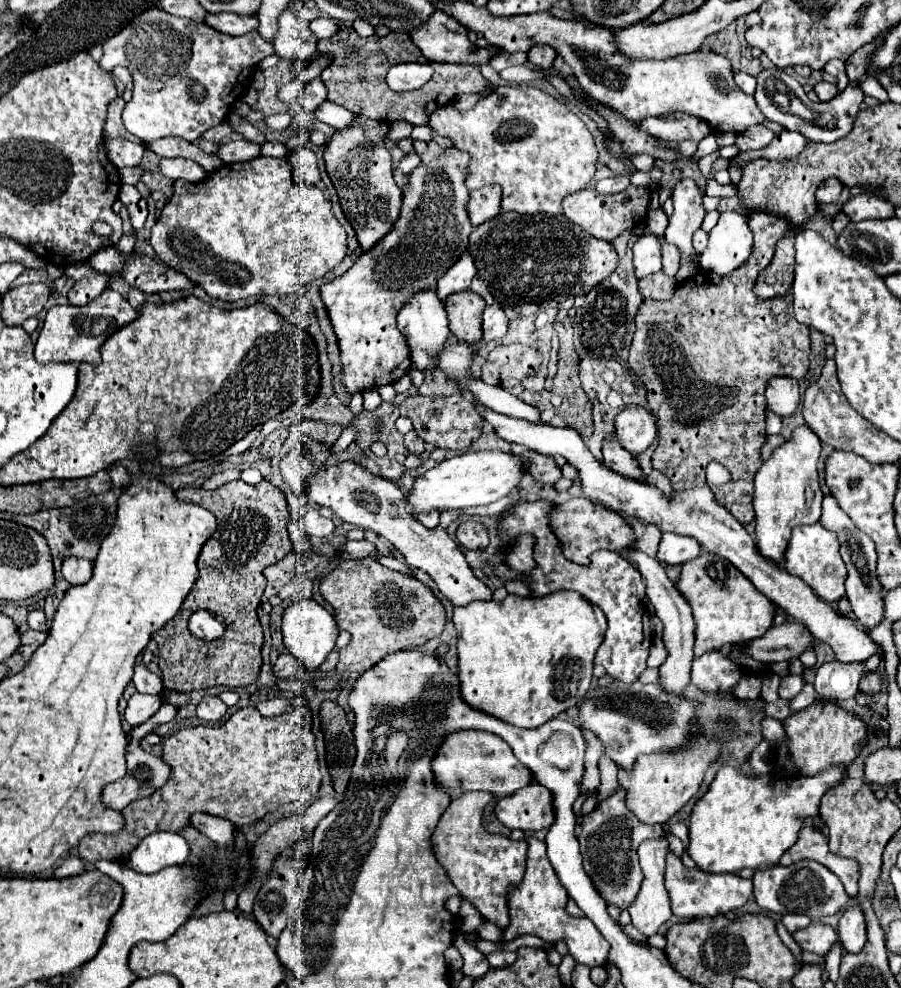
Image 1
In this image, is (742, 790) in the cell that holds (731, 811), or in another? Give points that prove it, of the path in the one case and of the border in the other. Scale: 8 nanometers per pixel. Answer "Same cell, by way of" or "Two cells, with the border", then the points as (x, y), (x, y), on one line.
Same cell, by way of (734, 813)

